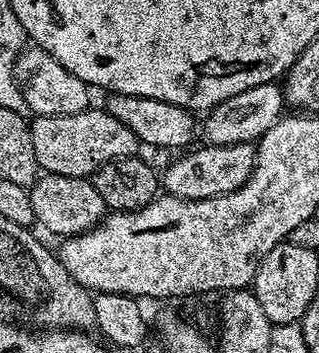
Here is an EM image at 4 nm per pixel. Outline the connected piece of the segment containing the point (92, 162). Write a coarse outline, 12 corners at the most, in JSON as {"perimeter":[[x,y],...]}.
{"perimeter":[[104,107],[33,116],[49,140],[48,171],[92,177],[139,152],[139,141]]}

